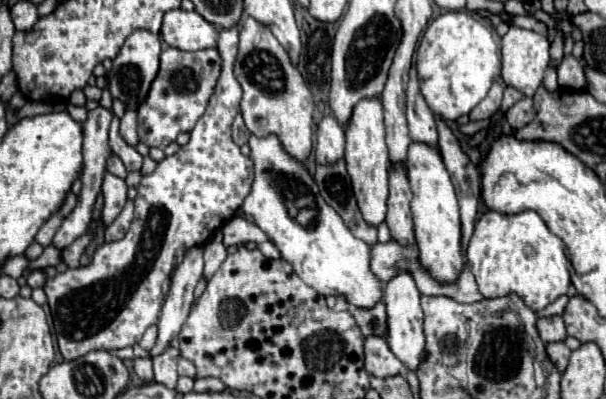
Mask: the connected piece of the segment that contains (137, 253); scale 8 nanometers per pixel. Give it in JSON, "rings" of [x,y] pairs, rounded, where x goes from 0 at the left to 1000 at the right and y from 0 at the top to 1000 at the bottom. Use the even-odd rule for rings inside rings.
{"rings":[[[391,68],[365,73],[361,88],[365,93],[358,123],[368,148],[368,173],[355,233],[345,248],[342,278],[318,318],[312,358],[302,363],[289,388],[272,393],[266,409],[259,409],[259,424],[252,434],[236,439],[226,469],[229,489],[223,494],[223,544],[210,589],[200,604],[167,614],[157,629],[147,669],[111,674],[107,684],[97,684],[87,699],[74,704],[71,724],[87,789],[97,880],[107,895],[107,905],[120,905],[160,875],[190,880],[203,875],[206,865],[223,865],[236,845],[239,825],[259,810],[269,749],[279,729],[282,684],[302,649],[302,624],[309,629],[322,614],[338,614],[355,589],[355,579],[394,529],[401,499],[411,489],[411,474],[417,464],[417,409],[394,378],[394,368],[381,348],[381,308],[394,283],[398,253],[398,213],[384,193],[394,78]]]}

